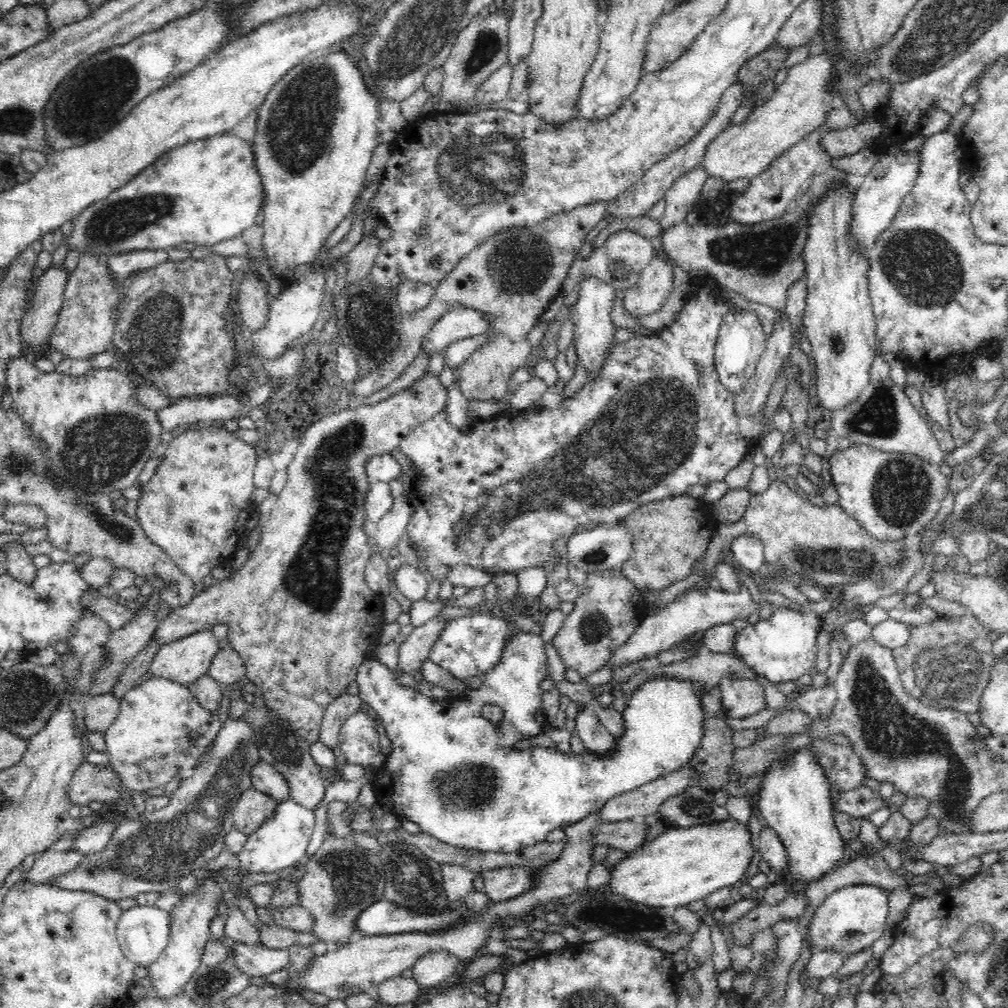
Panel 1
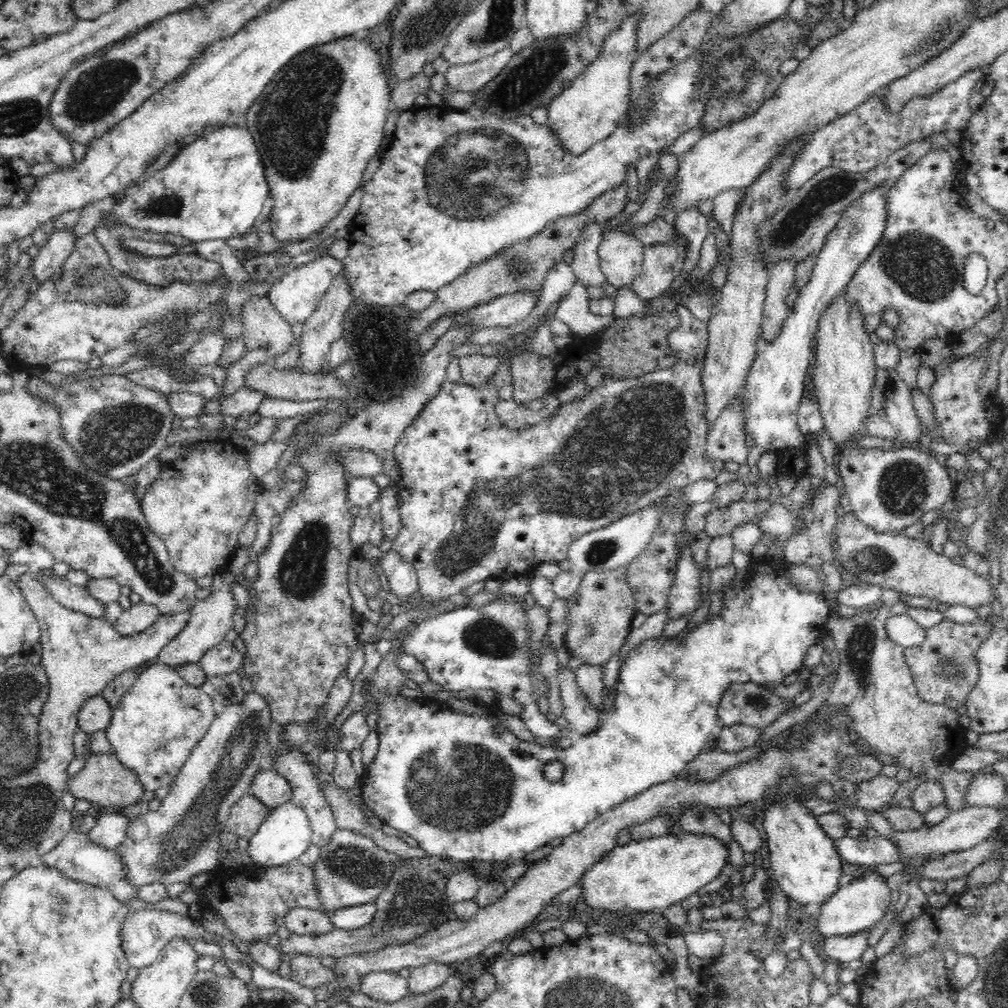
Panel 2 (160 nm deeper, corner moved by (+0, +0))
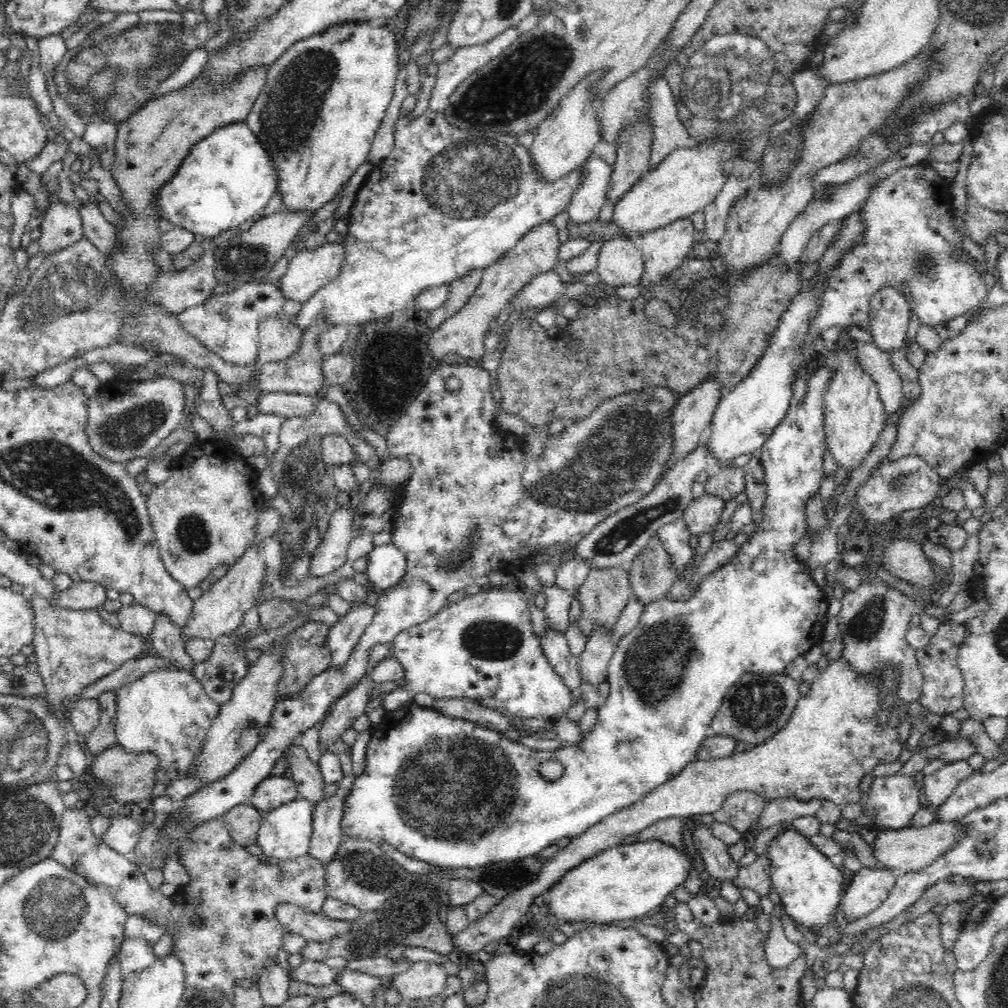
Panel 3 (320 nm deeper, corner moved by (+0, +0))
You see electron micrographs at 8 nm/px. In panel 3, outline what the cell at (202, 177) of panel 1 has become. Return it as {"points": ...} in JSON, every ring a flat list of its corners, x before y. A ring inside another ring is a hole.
{"points":[[245,121,218,128,207,138,200,140,187,155,178,173,160,188,154,198,154,207,165,224,190,230,194,235,216,238,224,232,237,229,251,216,257,218,268,206,270,198,278,192,278,174,269,152]]}

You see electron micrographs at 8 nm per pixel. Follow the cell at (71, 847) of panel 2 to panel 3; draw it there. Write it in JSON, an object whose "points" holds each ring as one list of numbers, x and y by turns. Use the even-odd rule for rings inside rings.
{"points":[[67,808,63,812,58,842,51,858,82,875,100,890,110,893,128,916,142,916,158,926,168,928,170,936,175,940,170,954,177,954,185,969,186,989,217,990,228,1002,234,1003,236,980,248,978,257,982,264,966,270,960,276,960,282,948,287,930,275,915,276,907,282,903,290,903,306,912,318,913,326,900,326,869,318,859,308,854,292,861,262,864,246,852,244,846,232,840,228,825,220,817,199,824,183,840,177,861,184,866,190,881,187,886,179,887,172,896,165,896,159,889,148,885,144,870,136,863,129,862,101,838,94,837,90,819,84,809]]}

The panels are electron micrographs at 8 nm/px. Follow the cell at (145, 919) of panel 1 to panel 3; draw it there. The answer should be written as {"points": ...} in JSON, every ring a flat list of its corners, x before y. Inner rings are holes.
{"points":[[126,939,119,949,120,967,125,974,131,974,148,968,154,960,153,945,145,939]]}

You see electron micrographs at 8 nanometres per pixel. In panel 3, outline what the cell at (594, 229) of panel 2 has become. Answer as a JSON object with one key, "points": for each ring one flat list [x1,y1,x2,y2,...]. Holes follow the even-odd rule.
{"points":[[592,153,582,166,582,171,582,184,574,191,566,210,575,224,592,222,598,218,611,184,613,168]]}

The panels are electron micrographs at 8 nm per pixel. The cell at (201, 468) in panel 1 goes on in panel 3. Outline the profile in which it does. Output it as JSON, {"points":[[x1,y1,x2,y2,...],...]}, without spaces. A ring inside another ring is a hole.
{"points":[[217,439,195,440,183,456,172,461,172,467,166,486,155,485,146,504,166,571,174,581,190,589,202,584,218,567,231,567,250,548,258,534,262,494,256,486,256,472,248,468,246,458]]}

